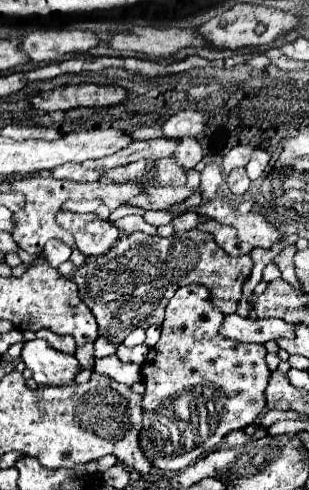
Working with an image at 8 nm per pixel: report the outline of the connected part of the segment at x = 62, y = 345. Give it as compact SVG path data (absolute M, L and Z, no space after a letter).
M39 329L35 335L47 339L49 345L51 345L53 349L57 349L57 351L75 353L75 341L73 341L73 337L69 337L69 335L55 335L55 333L49 331L49 329Z

